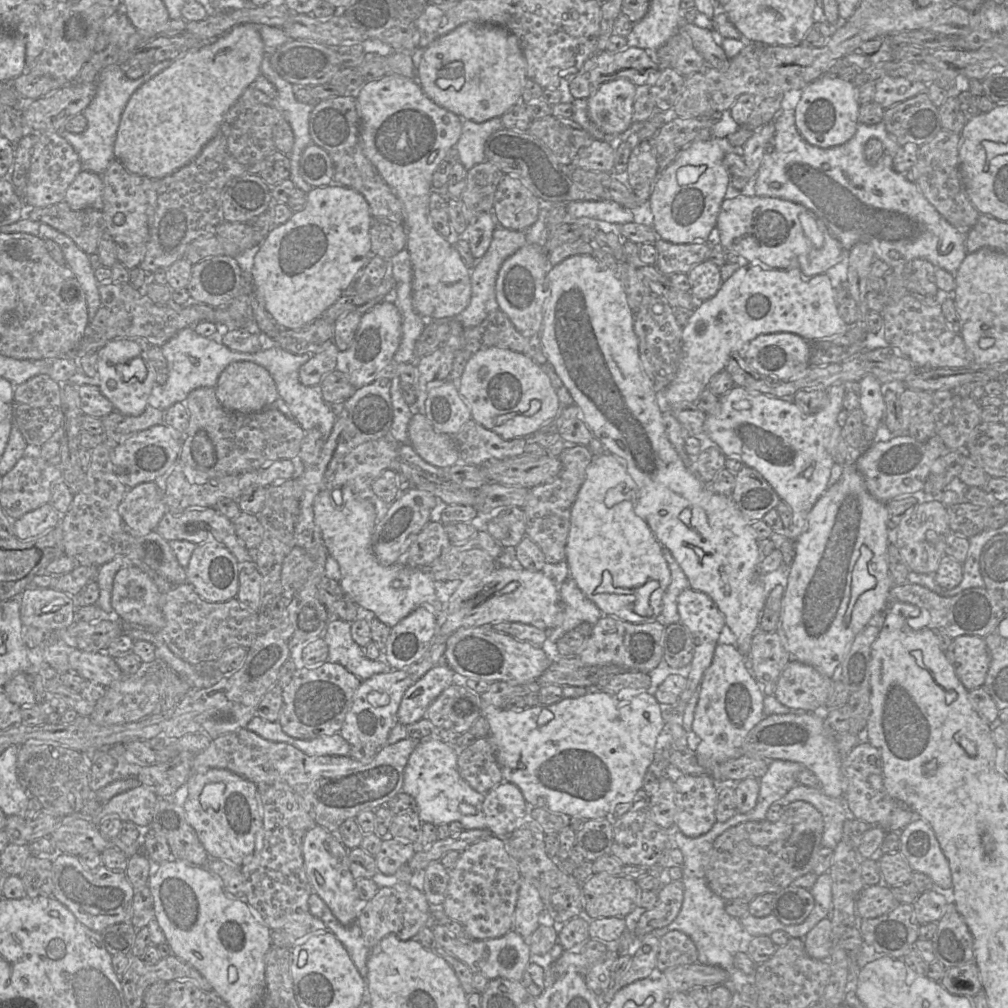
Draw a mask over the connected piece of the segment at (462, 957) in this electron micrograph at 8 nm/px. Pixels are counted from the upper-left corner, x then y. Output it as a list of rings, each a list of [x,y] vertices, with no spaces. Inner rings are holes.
[[[430,918],[427,925],[433,931],[437,944],[447,952],[466,964],[473,974],[481,974],[487,979],[504,978],[512,981],[521,981],[524,970],[530,962],[530,948],[527,941],[513,929],[505,935],[486,940],[460,940],[451,935],[444,926]]]

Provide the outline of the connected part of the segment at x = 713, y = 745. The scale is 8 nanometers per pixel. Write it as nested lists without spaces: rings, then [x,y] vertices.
[[[717,643],[711,665],[699,686],[692,729],[699,738],[696,753],[717,763],[743,756],[742,745],[749,732],[765,717],[764,692],[733,644]]]

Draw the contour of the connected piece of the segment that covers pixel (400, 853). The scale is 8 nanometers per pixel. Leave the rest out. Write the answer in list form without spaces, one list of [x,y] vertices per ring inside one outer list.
[[[392,837],[383,838],[379,852],[374,856],[377,870],[385,876],[395,875],[406,866],[417,851],[417,845]]]

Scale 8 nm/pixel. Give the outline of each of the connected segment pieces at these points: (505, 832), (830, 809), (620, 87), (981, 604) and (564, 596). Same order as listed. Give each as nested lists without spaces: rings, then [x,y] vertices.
[[[505,781],[485,794],[483,802],[487,829],[500,838],[509,836],[528,819],[530,809],[521,790]]]
[[[795,784],[778,804],[783,807],[795,801],[807,802],[819,811],[824,823],[821,846],[834,850],[842,839],[844,822],[851,816],[842,799],[829,797],[821,789]]]
[[[625,78],[602,83],[587,99],[591,121],[605,134],[616,135],[633,123],[633,106],[637,88]]]
[[[906,582],[903,585],[893,586],[890,590],[888,606],[894,602],[909,603],[919,607],[920,610],[926,609],[930,614],[927,628],[939,629],[952,639],[963,635],[984,638],[994,632],[1007,615],[1007,611],[996,602],[985,587],[970,588],[954,596],[946,597],[923,586]]]
[[[569,577],[560,587],[561,612],[555,619],[555,626],[548,631],[548,640],[555,640],[575,629],[580,623],[592,625],[603,616],[600,609],[580,590],[575,580]]]

